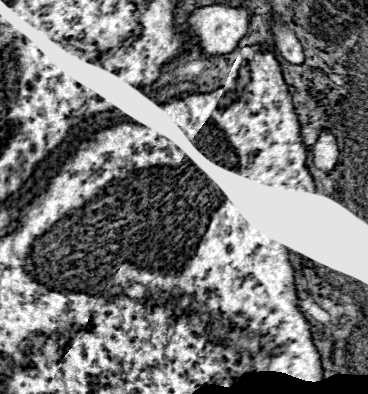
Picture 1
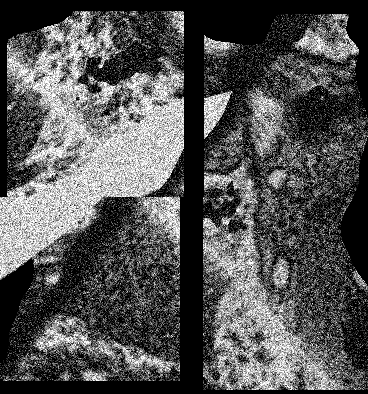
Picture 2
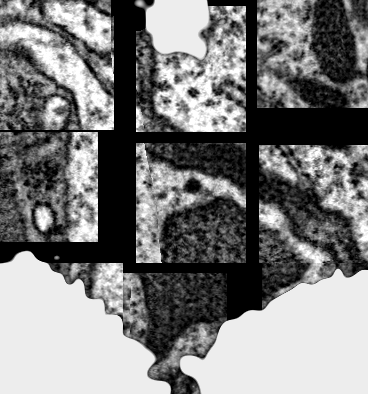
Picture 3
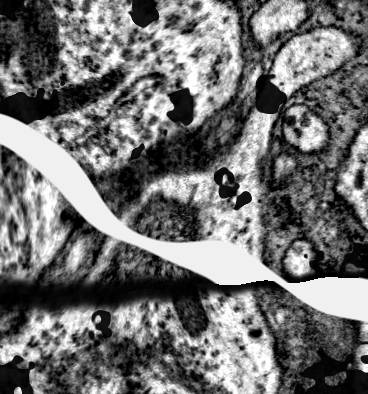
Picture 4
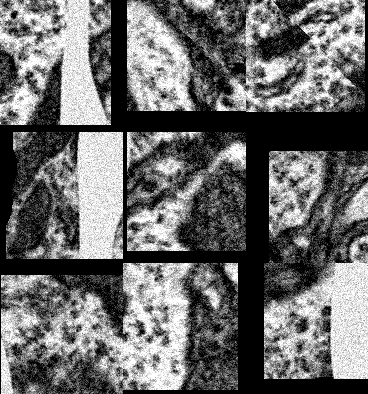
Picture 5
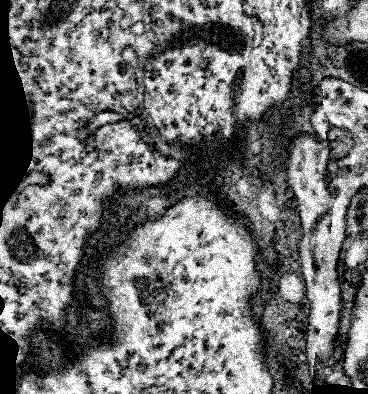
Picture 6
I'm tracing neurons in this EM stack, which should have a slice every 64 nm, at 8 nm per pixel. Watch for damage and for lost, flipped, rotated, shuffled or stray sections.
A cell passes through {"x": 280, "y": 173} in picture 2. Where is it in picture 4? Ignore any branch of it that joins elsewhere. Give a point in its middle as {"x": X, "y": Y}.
{"x": 301, "y": 126}

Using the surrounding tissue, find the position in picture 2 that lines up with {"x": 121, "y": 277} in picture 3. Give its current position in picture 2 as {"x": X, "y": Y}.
{"x": 262, "y": 365}

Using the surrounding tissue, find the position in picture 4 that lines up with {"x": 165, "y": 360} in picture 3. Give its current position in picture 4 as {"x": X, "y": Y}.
{"x": 183, "y": 321}

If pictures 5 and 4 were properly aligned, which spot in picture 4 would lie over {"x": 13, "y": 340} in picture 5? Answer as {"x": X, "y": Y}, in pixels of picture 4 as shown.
{"x": 76, "y": 356}

